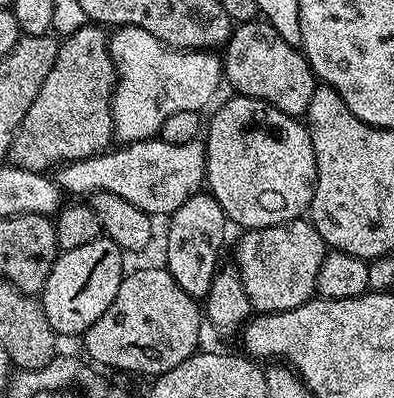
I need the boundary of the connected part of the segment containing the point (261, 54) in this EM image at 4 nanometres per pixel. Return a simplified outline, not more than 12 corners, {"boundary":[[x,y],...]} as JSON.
{"boundary":[[270,22],[238,23],[221,57],[236,95],[306,115],[317,85]]}

